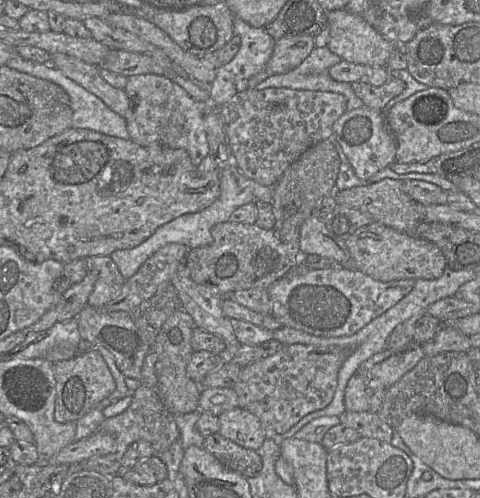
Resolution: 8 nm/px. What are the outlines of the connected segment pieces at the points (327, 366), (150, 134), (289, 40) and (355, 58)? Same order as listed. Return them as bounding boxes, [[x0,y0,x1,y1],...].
[[233,345,351,439],[124,74,210,167],[264,36,315,75],[326,9,396,67]]

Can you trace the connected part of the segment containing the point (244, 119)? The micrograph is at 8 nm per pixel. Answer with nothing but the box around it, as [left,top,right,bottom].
[216,87,347,187]

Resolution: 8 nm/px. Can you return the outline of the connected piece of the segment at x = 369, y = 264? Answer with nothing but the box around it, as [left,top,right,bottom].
[345,222,447,282]

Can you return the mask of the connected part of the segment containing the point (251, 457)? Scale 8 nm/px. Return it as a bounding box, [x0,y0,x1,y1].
[203,432,262,478]

